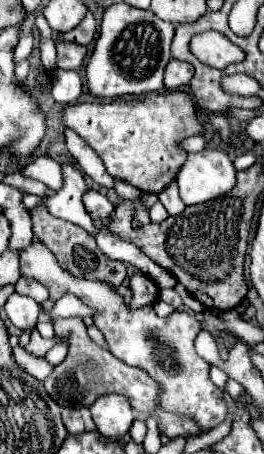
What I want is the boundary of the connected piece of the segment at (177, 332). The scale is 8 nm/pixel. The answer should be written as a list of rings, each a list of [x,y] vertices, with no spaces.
[[[33,240],[25,250],[19,252],[19,268],[21,276],[41,282],[49,290],[49,298],[53,302],[71,292],[83,304],[93,308],[93,324],[103,332],[109,350],[125,364],[145,370],[155,382],[161,384],[163,392],[159,394],[159,404],[163,408],[195,418],[205,432],[225,420],[227,406],[223,400],[223,392],[211,382],[209,364],[195,352],[193,346],[195,336],[201,332],[201,324],[189,312],[175,310],[173,314],[161,318],[155,314],[153,306],[137,310],[127,308],[123,296],[117,292],[115,286],[71,276],[57,264],[51,250],[47,250],[45,244],[39,240]]]

